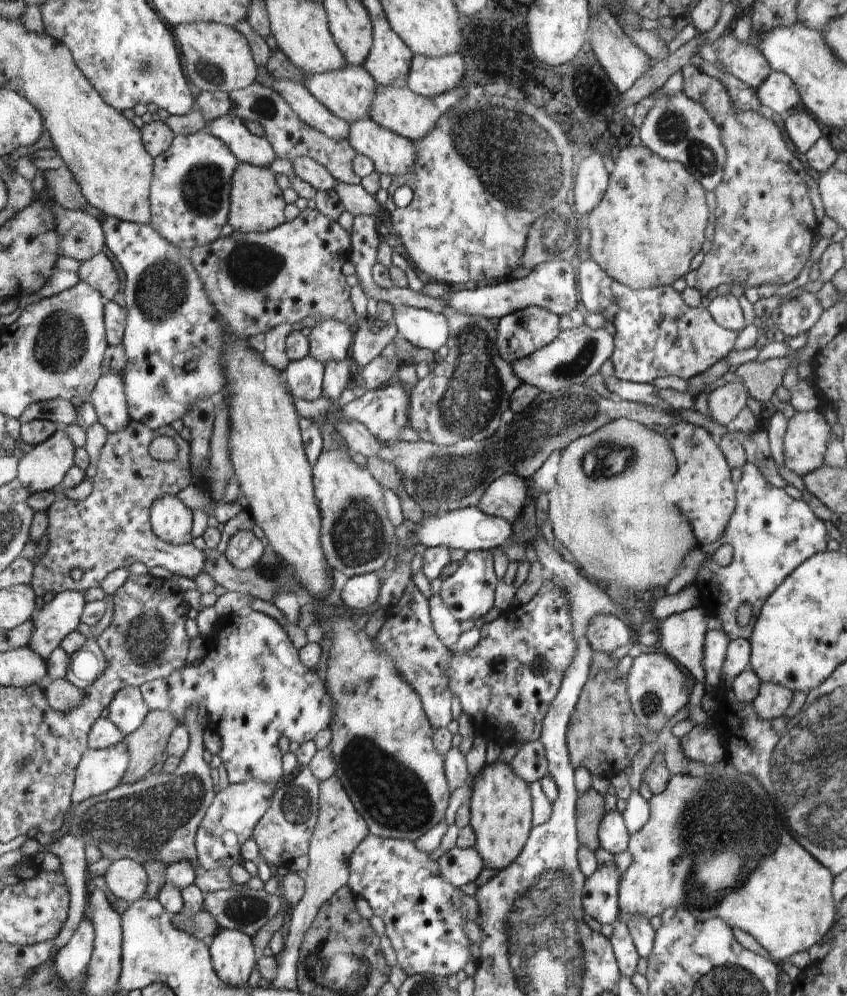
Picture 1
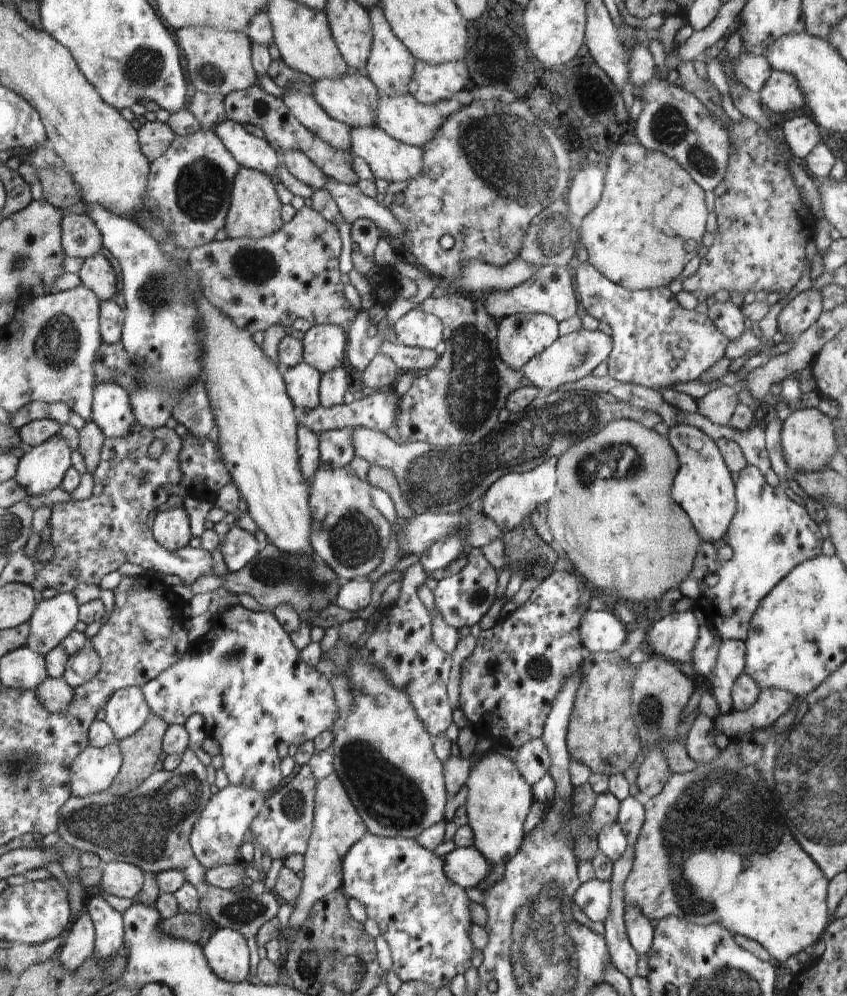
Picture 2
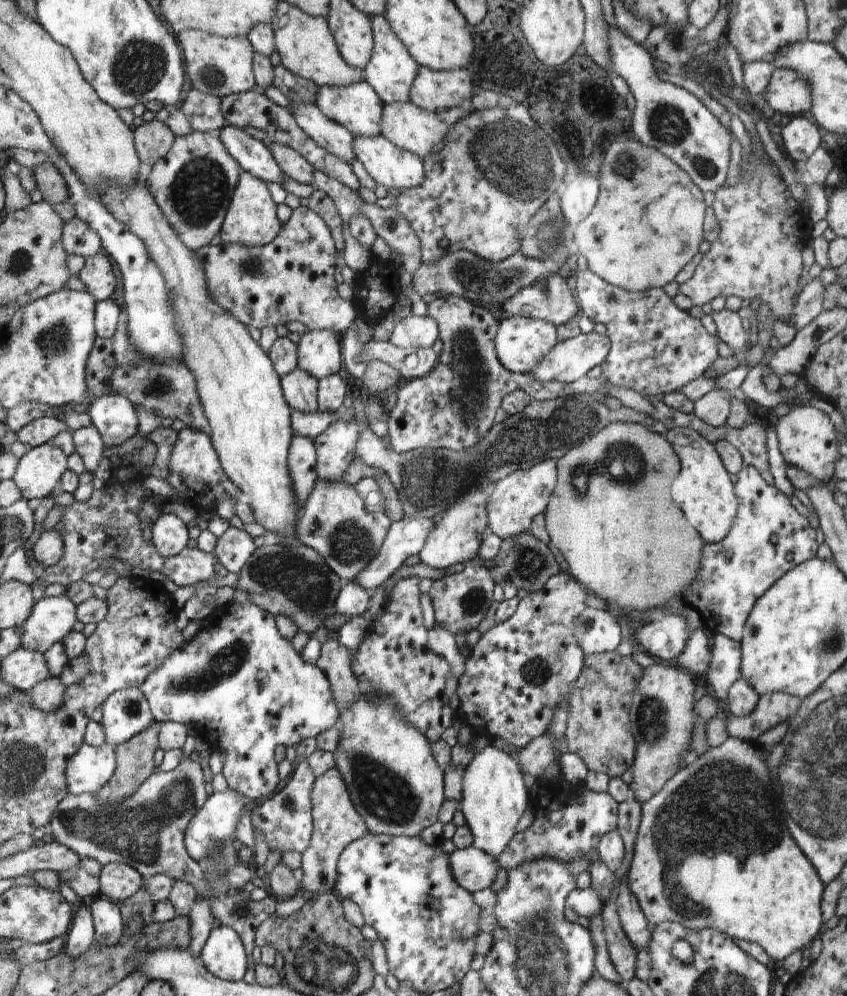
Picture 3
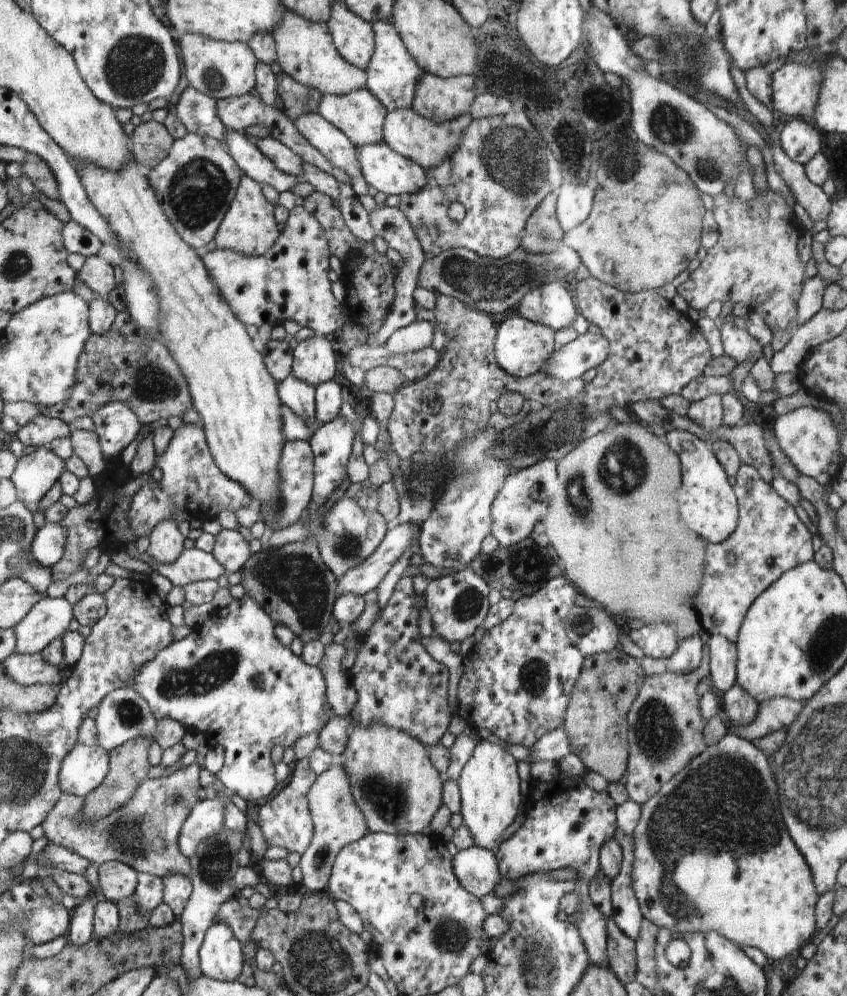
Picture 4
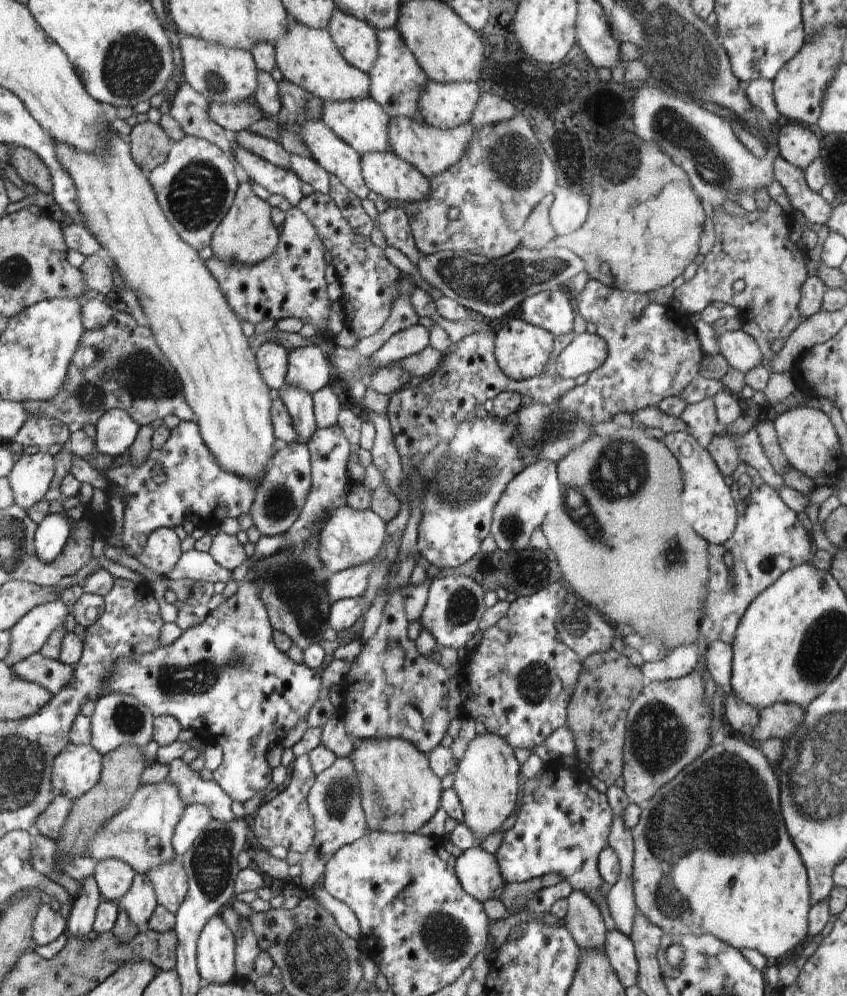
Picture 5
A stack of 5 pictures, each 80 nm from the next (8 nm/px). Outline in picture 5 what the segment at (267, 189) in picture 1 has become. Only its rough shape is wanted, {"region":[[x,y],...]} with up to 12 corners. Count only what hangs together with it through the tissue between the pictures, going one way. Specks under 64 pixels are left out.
{"region":[[242,183],[210,243],[226,263],[257,265],[279,244],[268,202]]}

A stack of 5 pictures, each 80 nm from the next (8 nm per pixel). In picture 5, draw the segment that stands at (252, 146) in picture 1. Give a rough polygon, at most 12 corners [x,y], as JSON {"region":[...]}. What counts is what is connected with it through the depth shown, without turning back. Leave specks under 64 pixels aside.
{"region":[[238,144],[231,153],[249,180],[296,207],[304,183]]}

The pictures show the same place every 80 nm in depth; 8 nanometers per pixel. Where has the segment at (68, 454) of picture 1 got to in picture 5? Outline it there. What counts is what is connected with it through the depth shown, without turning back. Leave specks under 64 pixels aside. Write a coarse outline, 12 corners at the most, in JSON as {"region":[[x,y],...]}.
{"region":[[22,455],[7,479],[25,511],[48,492],[54,457]]}

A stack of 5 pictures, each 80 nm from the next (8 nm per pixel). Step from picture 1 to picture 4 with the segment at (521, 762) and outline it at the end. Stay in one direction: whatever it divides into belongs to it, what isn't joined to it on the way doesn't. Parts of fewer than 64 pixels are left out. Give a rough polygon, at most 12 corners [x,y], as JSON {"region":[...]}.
{"region":[[564,726],[541,736],[531,760],[558,762],[571,752]]}

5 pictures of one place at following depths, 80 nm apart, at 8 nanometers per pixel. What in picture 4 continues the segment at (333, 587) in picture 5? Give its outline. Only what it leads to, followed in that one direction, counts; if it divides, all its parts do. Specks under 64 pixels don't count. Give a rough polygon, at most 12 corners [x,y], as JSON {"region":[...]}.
{"region":[[393,523],[380,548],[337,578],[336,597],[364,596],[419,535],[420,525]]}

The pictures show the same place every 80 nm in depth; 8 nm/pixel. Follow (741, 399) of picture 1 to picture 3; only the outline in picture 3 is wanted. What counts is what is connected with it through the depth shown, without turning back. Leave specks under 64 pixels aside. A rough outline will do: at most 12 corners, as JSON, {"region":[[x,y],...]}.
{"region":[[712,389],[693,402],[693,412],[714,428],[726,425],[732,393]]}

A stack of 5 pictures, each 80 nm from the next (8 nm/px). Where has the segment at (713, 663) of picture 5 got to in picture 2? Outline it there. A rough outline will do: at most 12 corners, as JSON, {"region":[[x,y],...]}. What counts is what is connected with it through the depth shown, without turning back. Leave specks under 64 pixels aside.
{"region":[[720,640],[709,682],[721,714],[734,711],[733,682],[745,672],[745,641]]}

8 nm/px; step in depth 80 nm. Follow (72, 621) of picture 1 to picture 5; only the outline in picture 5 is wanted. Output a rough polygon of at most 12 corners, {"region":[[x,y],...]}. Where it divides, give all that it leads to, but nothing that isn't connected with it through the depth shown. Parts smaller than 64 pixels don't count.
{"region":[[61,600],[38,605],[9,630],[5,662],[38,653],[63,624]]}

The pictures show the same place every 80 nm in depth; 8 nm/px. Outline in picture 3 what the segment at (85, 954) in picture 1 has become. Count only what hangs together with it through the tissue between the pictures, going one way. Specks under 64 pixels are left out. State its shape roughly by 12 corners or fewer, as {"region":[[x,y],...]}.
{"region":[[89,906],[75,914],[64,952],[77,957],[96,942]]}

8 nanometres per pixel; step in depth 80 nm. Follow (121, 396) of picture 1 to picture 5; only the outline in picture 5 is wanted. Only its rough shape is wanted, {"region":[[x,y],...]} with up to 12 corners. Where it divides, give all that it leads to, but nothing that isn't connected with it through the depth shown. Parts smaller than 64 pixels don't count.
{"region":[[110,409],[95,426],[95,446],[117,457],[136,440],[139,424]]}

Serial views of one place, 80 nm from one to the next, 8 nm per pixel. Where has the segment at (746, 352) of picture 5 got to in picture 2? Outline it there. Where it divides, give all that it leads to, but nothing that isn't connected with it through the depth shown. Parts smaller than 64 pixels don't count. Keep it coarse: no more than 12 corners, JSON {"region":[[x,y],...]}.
{"region":[[730,300],[707,315],[729,341],[746,331],[741,307]]}

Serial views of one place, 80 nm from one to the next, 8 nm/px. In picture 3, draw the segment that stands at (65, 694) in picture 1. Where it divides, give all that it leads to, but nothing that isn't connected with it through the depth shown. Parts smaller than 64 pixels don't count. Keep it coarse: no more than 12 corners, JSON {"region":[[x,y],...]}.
{"region":[[50,676],[25,693],[35,709],[61,708],[66,686]]}

